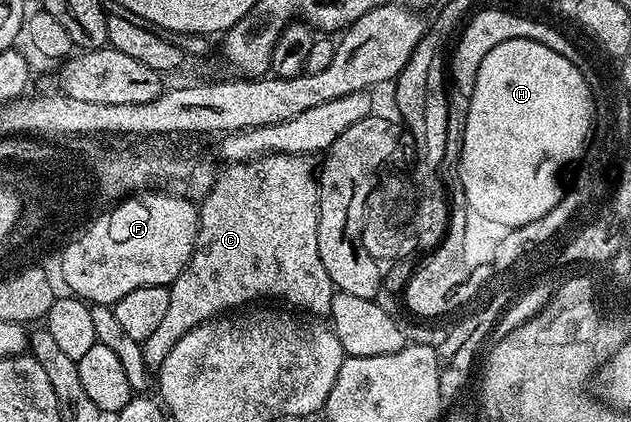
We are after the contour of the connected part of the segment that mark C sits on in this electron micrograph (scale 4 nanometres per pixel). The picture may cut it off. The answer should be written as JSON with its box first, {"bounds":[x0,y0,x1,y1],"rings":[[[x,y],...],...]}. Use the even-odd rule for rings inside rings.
{"bounds":[141,154,335,368],"rings":[[[265,154],[252,162],[235,162],[227,168],[225,178],[216,189],[199,202],[195,248],[179,276],[168,286],[167,313],[147,340],[141,343],[143,360],[158,368],[175,344],[197,325],[240,311],[240,306],[260,298],[278,298],[286,307],[298,306],[309,316],[328,315],[335,287],[323,260],[319,260],[319,166],[307,154]]]}

